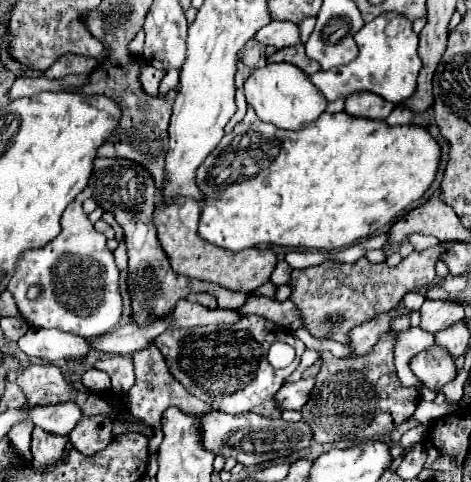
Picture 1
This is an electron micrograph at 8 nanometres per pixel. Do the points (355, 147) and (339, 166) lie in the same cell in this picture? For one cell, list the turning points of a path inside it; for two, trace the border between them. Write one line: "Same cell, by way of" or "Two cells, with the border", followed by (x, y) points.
Same cell, by way of (348, 157)

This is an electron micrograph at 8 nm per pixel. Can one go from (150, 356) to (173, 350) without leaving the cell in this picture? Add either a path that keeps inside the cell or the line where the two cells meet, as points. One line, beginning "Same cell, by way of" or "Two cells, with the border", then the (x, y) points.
Two cells, with the border (154, 341), (158, 350), (166, 359), (170, 374), (189, 393), (192, 393), (202, 402), (207, 402), (213, 409)

